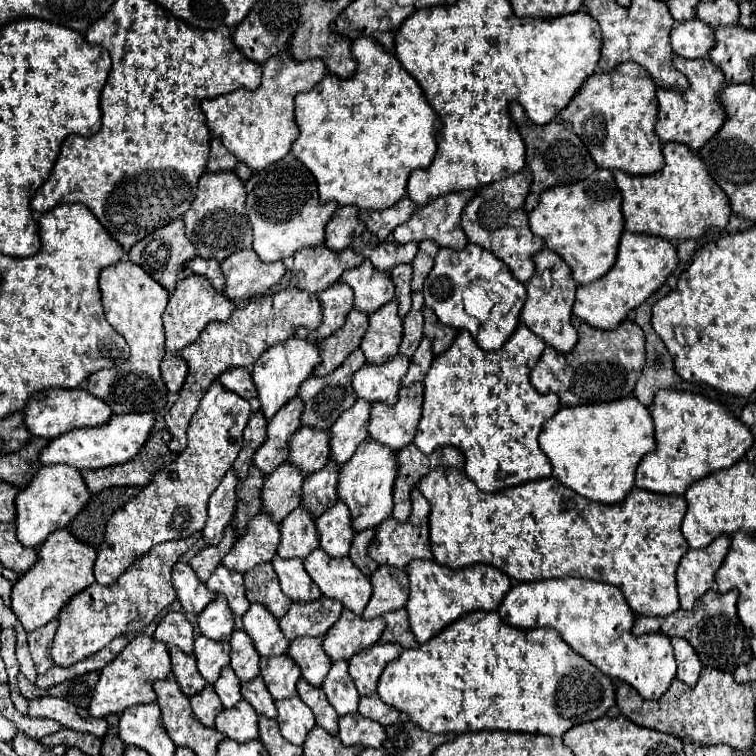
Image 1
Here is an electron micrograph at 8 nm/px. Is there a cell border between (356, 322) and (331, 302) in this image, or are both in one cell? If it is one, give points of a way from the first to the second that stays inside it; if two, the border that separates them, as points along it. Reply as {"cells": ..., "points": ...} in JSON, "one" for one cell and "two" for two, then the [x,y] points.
{"cells":"two","points":[[317,344],[319,341],[329,337],[329,335],[332,335],[337,329],[340,329],[343,323],[345,323],[347,315],[354,308]]}

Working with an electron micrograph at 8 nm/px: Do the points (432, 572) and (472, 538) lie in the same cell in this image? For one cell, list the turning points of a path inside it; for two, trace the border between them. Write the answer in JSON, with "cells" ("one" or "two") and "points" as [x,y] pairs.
{"cells":"two","points":[[433,558],[437,563],[452,567],[453,569],[468,567],[474,564],[494,565],[503,573],[506,573],[513,583]]}

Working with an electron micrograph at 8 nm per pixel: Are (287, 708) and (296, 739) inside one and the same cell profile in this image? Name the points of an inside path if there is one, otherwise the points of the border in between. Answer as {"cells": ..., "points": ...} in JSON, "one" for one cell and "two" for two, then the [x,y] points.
{"cells":"one","points":[[291,731]]}

